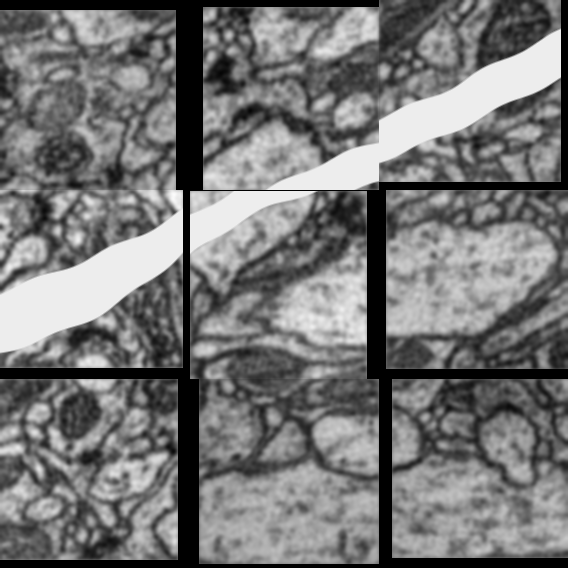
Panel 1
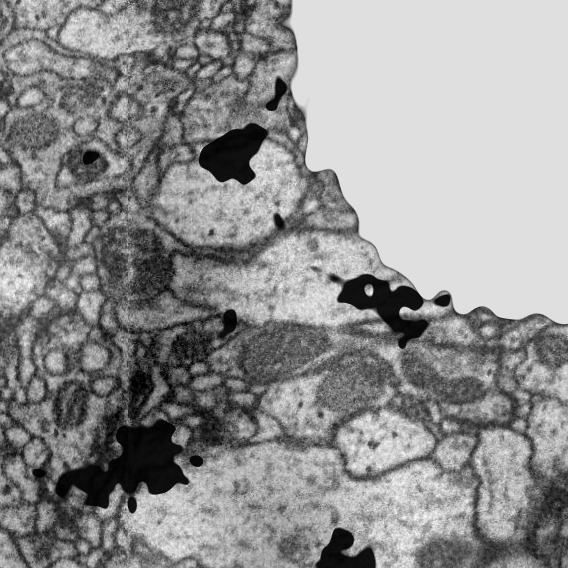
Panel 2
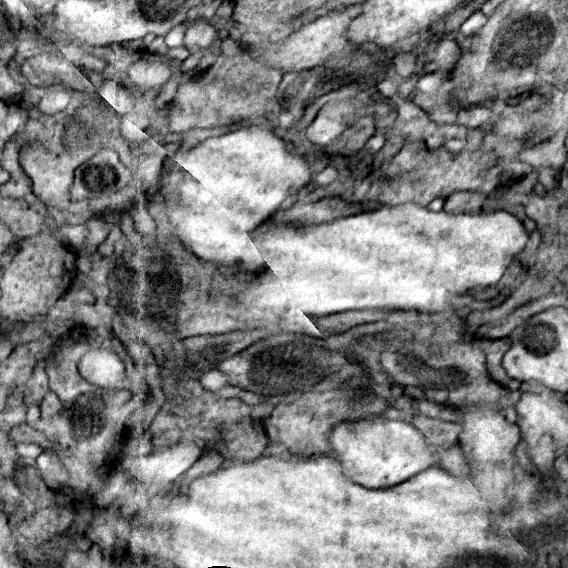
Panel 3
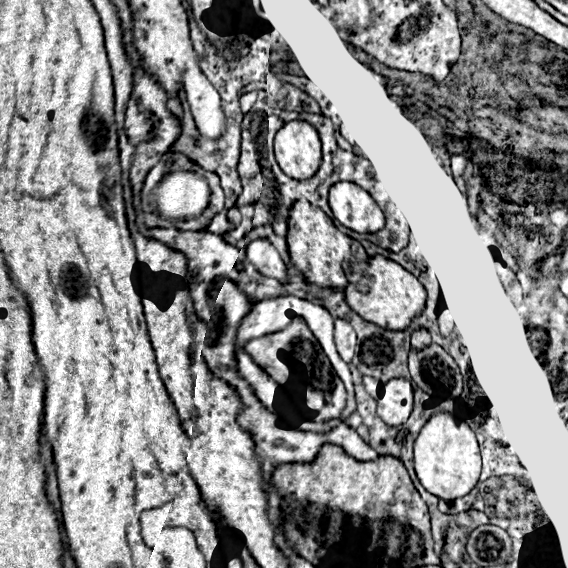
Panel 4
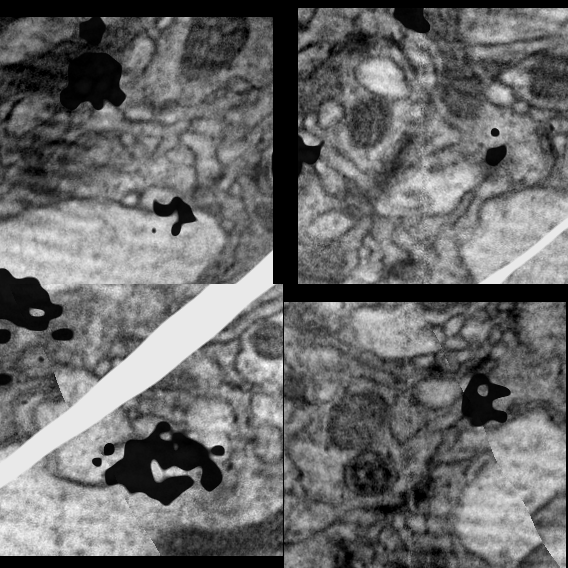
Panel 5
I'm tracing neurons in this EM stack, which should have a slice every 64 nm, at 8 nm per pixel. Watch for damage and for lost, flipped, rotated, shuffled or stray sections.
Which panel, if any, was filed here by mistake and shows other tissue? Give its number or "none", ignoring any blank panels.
4

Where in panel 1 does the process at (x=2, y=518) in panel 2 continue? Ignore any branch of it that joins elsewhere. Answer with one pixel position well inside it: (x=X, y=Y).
(x=49, y=507)

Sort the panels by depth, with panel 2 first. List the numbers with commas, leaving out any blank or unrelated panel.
2, 3, 5, 1

